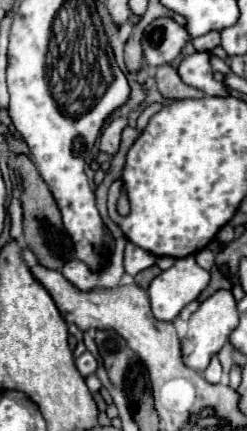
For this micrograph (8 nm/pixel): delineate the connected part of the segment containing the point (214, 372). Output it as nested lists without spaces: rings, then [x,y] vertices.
[[[216,357],[210,361],[208,369],[204,371],[204,379],[208,383],[220,383],[220,379],[222,379],[222,367],[220,367],[220,361]]]

